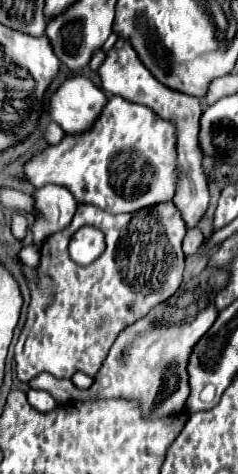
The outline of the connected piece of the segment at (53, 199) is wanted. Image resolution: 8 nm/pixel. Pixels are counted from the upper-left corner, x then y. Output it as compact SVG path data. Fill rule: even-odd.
M51 184L35 190L33 196L35 196L35 206L41 212L41 218L33 220L33 238L35 244L41 246L45 238L63 230L71 222L77 210L77 200L71 196L67 188Z

